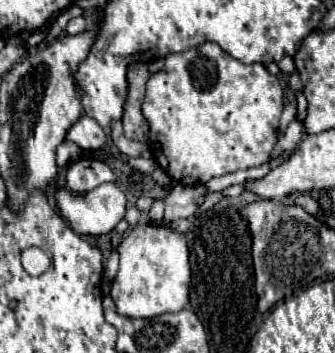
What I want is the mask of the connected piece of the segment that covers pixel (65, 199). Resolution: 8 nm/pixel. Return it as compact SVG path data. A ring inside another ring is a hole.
M103 183L83 197L59 189L55 191L55 199L71 229L81 235L105 235L113 231L123 219L127 205L125 193L115 183Z

